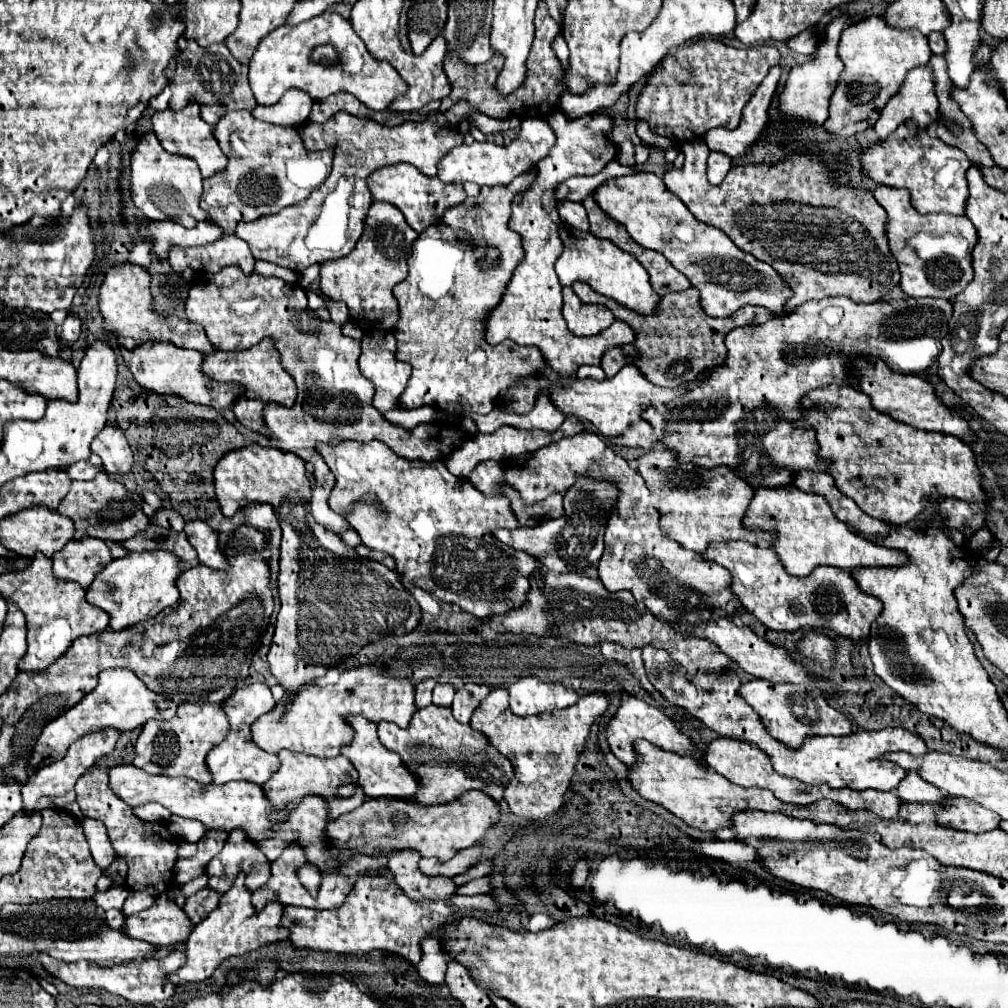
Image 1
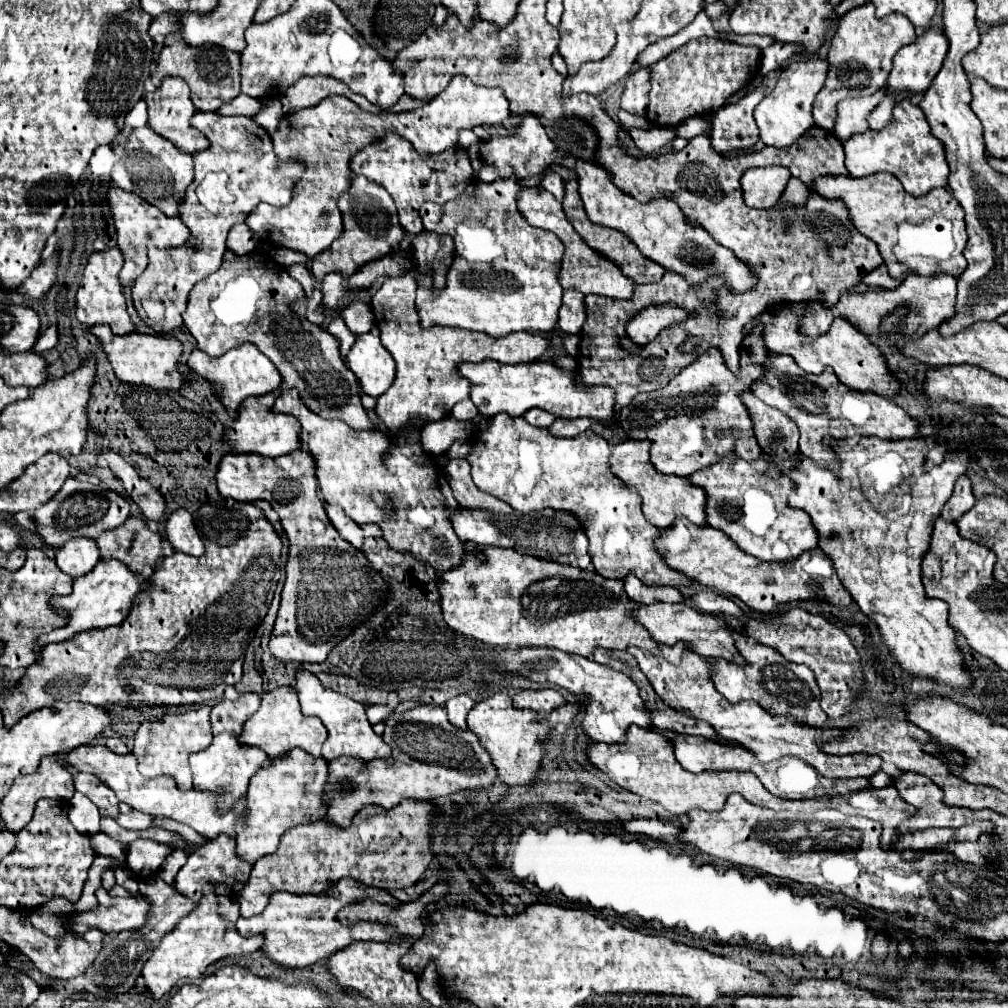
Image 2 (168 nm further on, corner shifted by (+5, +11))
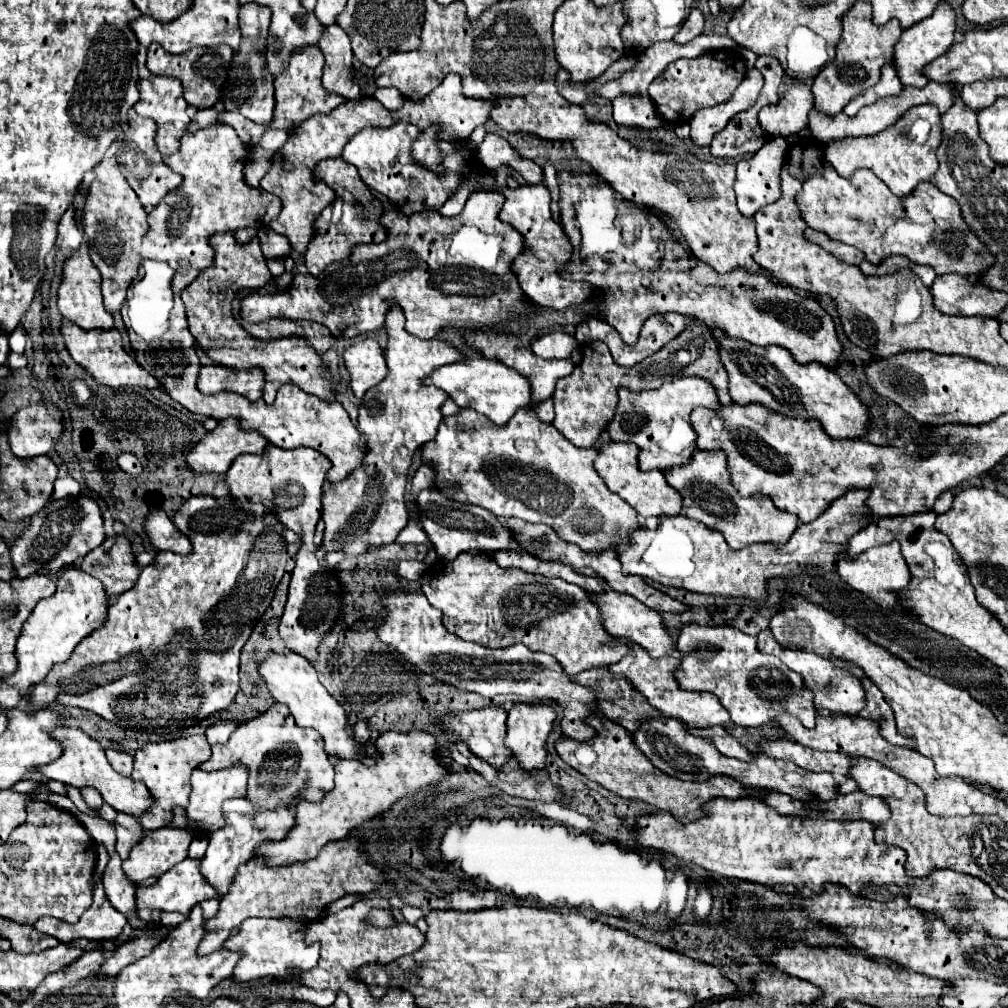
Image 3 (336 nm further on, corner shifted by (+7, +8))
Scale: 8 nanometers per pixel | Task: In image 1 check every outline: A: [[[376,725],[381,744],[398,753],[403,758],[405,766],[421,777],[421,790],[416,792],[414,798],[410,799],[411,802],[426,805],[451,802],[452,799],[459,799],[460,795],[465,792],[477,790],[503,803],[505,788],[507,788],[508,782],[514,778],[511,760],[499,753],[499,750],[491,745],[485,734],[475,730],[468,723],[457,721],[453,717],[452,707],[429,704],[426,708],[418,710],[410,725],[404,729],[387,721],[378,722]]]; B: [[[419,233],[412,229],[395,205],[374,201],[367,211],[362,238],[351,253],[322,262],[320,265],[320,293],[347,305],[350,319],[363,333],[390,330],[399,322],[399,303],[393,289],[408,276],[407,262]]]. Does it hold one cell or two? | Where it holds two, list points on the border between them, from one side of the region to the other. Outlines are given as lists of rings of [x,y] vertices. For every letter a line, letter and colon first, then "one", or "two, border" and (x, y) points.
A: one
B: one

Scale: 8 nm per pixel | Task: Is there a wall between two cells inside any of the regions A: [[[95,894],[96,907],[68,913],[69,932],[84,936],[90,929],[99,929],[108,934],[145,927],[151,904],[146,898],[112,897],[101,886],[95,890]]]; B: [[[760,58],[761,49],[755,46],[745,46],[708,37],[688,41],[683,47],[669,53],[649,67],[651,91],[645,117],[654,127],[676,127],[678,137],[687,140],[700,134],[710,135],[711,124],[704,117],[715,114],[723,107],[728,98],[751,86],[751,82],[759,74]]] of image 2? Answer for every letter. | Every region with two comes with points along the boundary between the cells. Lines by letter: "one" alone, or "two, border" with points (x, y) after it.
A: one
B: two, border (703, 117), (695, 115), (686, 118), (676, 127)

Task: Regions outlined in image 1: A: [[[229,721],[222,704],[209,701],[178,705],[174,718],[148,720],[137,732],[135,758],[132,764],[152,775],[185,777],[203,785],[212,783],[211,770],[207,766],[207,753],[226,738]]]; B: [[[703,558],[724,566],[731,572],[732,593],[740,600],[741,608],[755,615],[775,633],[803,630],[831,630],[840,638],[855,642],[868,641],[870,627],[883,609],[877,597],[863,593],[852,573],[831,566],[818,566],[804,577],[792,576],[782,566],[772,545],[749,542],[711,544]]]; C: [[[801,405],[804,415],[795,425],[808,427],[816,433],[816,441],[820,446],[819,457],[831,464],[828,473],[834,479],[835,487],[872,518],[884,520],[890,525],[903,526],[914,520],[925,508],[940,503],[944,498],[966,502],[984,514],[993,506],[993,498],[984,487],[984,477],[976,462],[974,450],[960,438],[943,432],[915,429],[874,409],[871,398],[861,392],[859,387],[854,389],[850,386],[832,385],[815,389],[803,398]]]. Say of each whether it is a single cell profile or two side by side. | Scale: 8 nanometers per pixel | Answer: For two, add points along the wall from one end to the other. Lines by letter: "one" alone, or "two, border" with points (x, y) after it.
A: one
B: one
C: one

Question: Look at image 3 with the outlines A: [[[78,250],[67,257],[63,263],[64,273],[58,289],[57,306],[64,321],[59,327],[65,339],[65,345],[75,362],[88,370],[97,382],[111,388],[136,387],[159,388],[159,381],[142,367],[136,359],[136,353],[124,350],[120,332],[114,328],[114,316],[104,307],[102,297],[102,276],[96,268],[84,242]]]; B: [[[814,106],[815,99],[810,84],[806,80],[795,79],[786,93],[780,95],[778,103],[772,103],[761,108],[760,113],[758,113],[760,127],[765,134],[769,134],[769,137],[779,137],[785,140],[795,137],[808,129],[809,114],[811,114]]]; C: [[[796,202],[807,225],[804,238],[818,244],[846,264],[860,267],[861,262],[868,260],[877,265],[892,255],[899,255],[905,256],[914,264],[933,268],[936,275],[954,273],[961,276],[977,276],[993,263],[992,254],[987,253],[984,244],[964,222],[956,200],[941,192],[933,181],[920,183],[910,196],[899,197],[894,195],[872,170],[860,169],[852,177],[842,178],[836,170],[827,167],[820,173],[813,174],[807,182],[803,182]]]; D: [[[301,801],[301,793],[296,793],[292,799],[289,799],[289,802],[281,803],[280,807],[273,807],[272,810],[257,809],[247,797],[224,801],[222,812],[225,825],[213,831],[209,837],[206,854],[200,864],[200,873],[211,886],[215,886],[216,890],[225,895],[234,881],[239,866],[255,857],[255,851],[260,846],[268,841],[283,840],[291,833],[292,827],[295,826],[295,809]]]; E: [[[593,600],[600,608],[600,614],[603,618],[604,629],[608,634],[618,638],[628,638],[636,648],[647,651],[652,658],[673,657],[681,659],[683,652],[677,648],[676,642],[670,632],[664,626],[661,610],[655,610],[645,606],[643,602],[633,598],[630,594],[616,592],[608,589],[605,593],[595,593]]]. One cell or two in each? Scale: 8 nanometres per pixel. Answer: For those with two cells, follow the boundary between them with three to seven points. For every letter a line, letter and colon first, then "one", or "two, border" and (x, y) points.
A: two, border (64, 319), (87, 329), (113, 328)
B: one
C: two, border (807, 227), (823, 231), (833, 239), (856, 247), (866, 259)
D: one
E: one

